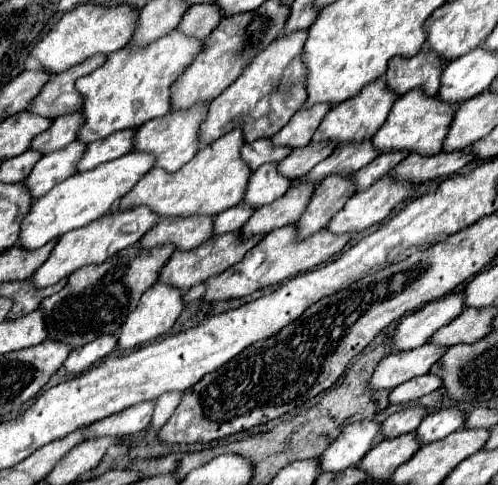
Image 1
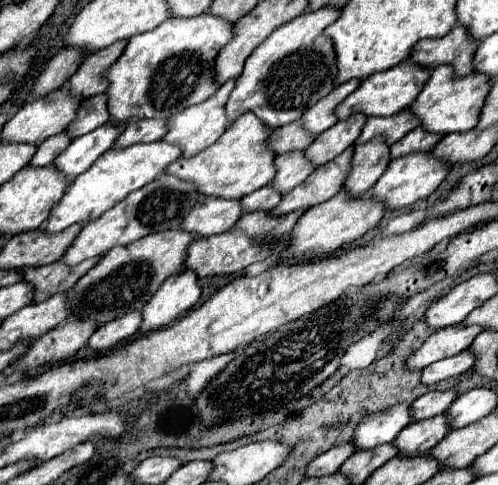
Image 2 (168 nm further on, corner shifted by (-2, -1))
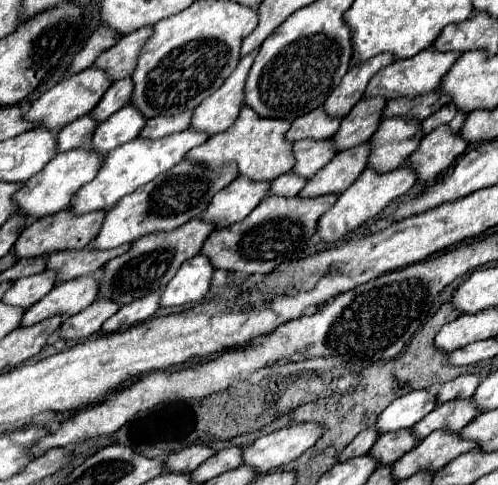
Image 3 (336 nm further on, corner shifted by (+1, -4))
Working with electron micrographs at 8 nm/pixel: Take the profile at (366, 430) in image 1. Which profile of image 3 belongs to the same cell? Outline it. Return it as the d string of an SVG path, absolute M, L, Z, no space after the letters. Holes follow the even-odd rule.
M433 389L411 391L403 397L395 399L383 411L383 415L379 415L377 429L379 429L379 433L387 433L387 431L413 427L417 421L421 421L435 407L437 407L437 395Z

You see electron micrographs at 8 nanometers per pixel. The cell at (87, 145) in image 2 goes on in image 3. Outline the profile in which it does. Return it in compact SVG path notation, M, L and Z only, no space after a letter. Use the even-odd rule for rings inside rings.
M127 105L127 107L119 109L117 113L113 113L107 121L103 121L97 127L97 133L87 143L85 149L107 155L111 149L139 137L145 123L147 123L147 119L143 119L143 113L135 111L135 107Z

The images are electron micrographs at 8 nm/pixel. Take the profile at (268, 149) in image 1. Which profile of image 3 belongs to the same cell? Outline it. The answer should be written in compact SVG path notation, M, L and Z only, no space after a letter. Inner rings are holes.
M321 107L317 111L309 111L307 115L301 115L299 119L293 121L291 129L287 131L289 141L299 141L299 139L329 139L337 133L339 125L343 119L331 119Z

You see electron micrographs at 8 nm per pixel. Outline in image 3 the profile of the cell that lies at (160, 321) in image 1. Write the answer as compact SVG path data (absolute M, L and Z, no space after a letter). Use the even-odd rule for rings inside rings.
M195 255L187 259L177 275L167 283L161 295L161 307L177 307L201 301L211 287L213 271L215 267L205 255Z

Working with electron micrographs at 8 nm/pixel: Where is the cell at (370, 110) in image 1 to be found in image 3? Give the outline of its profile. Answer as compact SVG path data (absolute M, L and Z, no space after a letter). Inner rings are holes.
M421 51L419 55L415 55L415 59L399 59L387 67L383 67L369 83L365 97L371 95L383 95L387 99L397 99L403 95L423 95L423 93L431 93L435 91L435 87L439 87L439 79L443 75L447 75L447 67L451 67L451 63L455 63L457 55L443 53L443 51ZM383 89L395 89L395 91L383 91Z

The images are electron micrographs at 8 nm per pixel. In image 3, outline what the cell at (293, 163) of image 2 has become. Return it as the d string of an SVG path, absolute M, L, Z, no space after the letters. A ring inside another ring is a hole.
M303 139L295 143L293 153L297 159L293 171L305 179L311 179L327 161L333 159L337 149L333 145L333 139L325 139L325 141Z

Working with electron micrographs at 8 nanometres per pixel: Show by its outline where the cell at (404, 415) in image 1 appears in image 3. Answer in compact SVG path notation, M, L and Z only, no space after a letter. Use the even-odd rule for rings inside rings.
M467 373L467 375L459 375L457 379L445 383L439 387L437 391L437 399L439 403L445 401L453 401L453 399L465 399L465 397L473 397L477 385L481 383L481 377L475 373Z

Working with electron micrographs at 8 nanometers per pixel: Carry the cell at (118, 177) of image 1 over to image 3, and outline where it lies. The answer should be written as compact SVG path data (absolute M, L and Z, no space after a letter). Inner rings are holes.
M185 129L185 131L179 131L175 135L165 135L163 139L143 139L143 137L137 137L113 151L107 153L107 159L99 171L99 175L83 185L77 195L73 197L71 201L71 209L81 215L81 213L89 213L89 211L97 211L97 209L107 209L107 207L113 207L121 197L133 193L137 187L153 181L155 177L159 177L161 173L169 171L171 167L175 167L193 147L205 143L209 139L209 135L203 135L201 131L195 131L195 129Z

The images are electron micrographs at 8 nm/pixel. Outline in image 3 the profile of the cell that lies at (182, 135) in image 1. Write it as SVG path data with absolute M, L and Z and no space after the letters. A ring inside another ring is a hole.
M259 49L241 57L237 69L229 75L229 79L195 109L191 129L217 135L235 123L243 105L245 81L253 65L255 53L259 53Z

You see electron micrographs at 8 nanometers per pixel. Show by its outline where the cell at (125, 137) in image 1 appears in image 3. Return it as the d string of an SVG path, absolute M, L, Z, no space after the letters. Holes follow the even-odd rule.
M185 111L185 113L179 113L179 115L171 115L171 117L157 115L155 119L147 121L147 127L141 131L141 137L161 139L165 135L185 131L189 127L189 123L191 123L191 115L193 115L193 111Z

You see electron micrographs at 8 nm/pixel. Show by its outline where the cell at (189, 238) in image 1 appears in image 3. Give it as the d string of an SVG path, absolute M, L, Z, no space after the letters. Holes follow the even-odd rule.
M237 177L229 187L213 197L203 221L213 221L217 229L241 221L261 203L261 199L267 195L267 187L271 187L271 183L249 183L249 179Z

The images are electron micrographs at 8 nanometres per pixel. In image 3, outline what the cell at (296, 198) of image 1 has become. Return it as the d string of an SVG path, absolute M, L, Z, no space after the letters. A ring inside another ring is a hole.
M363 143L353 149L339 151L323 169L319 169L299 197L319 197L327 193L343 193L367 167L371 145Z

